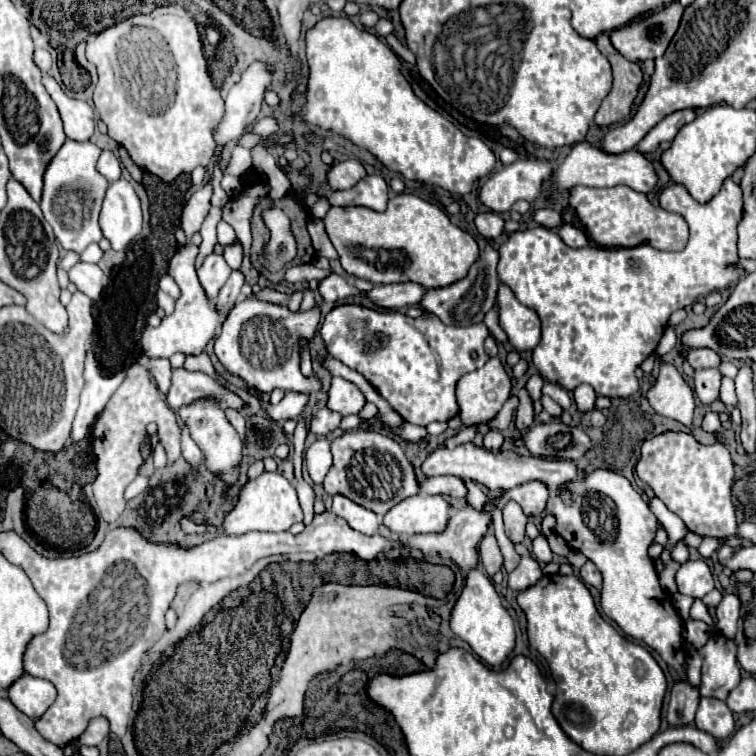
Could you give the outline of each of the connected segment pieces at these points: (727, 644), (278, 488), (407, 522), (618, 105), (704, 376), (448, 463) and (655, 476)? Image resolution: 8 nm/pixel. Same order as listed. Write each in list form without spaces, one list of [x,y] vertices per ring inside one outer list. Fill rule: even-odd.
[[[710,634],[708,642],[700,648],[702,654],[702,684],[700,696],[726,700],[728,692],[738,686],[742,668],[736,658],[736,642],[726,640],[722,634]]]
[[[262,472],[258,478],[248,480],[240,492],[238,492],[238,502],[236,506],[224,514],[222,526],[214,526],[208,522],[194,522],[190,516],[184,516],[180,520],[180,528],[186,534],[246,534],[250,530],[260,530],[260,532],[282,532],[288,530],[294,522],[302,520],[302,508],[296,496],[294,486],[280,474],[270,474],[270,472]]]
[[[416,494],[390,508],[382,522],[388,530],[406,536],[442,532],[448,522],[448,502],[442,496]]]
[[[600,34],[596,38],[598,50],[610,60],[612,72],[614,72],[614,86],[610,94],[604,98],[602,106],[596,112],[594,122],[600,128],[608,128],[610,124],[622,122],[632,112],[634,98],[638,94],[638,88],[642,84],[642,70],[636,62],[626,60],[612,44],[608,34]]]
[[[718,368],[698,370],[696,376],[694,376],[694,382],[696,382],[696,396],[698,396],[704,404],[712,404],[712,402],[718,398],[722,374],[720,374]]]
[[[462,444],[462,446],[454,448],[454,450],[448,450],[448,448],[434,450],[424,460],[422,472],[426,476],[454,474],[454,476],[460,476],[460,478],[480,482],[492,492],[508,490],[508,488],[514,488],[514,486],[524,484],[528,480],[542,480],[550,488],[550,492],[560,494],[564,502],[570,502],[570,496],[568,496],[568,492],[558,492],[558,486],[582,474],[572,460],[546,460],[546,458],[536,458],[536,456],[520,456],[514,450],[500,450],[498,454],[494,454],[494,452],[490,452],[486,448],[480,448],[476,444]]]
[[[664,432],[644,440],[642,454],[636,464],[638,478],[648,484],[654,494],[680,516],[686,528],[698,536],[734,536],[738,522],[732,504],[734,464],[722,442],[700,444],[690,432]]]

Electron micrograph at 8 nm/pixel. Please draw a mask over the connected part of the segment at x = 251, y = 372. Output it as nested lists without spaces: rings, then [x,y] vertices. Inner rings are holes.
[[[246,298],[238,304],[234,304],[234,308],[230,310],[230,316],[226,316],[226,320],[222,322],[222,332],[214,342],[214,352],[220,360],[220,364],[234,376],[242,378],[250,388],[270,394],[274,388],[280,388],[284,392],[292,390],[292,392],[304,392],[310,394],[314,390],[320,390],[320,380],[318,378],[304,378],[300,374],[300,352],[298,352],[298,336],[304,336],[306,340],[312,340],[312,336],[316,334],[320,324],[320,310],[312,308],[306,312],[290,312],[286,306],[278,306],[278,304],[270,304],[270,302],[262,302],[258,298]]]

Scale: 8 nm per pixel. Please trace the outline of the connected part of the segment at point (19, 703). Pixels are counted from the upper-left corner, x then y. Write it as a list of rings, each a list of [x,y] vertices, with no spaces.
[[[24,674],[8,688],[8,698],[22,714],[36,720],[54,702],[56,688],[48,680]]]

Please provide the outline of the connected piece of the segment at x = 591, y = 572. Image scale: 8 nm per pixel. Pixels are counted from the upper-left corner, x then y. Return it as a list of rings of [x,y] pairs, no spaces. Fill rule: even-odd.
[[[586,562],[586,564],[580,568],[580,578],[582,578],[588,586],[594,586],[594,588],[600,588],[600,586],[602,586],[602,576],[600,576],[598,568],[596,568],[592,562]]]

